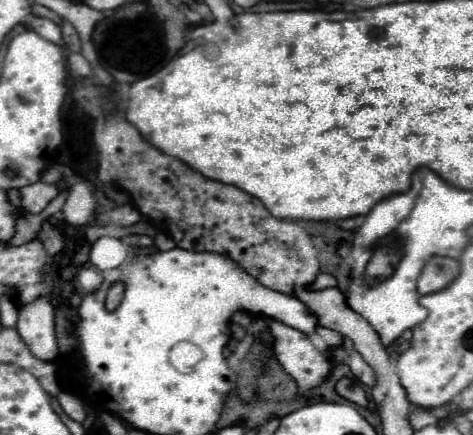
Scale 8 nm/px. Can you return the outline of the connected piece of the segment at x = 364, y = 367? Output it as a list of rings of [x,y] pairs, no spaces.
[[[356,350],[350,352],[350,356],[348,356],[348,366],[350,366],[350,370],[352,370],[352,374],[354,374],[354,378],[356,378],[358,382],[362,382],[362,384],[366,384],[366,386],[372,386],[372,384],[376,382],[372,368],[364,362],[364,358],[362,358]]]

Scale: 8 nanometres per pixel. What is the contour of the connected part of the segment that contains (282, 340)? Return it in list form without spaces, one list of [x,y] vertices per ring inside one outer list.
[[[276,320],[270,322],[270,332],[274,338],[276,360],[284,372],[296,380],[300,392],[316,388],[330,378],[330,360],[312,346],[306,334]]]

